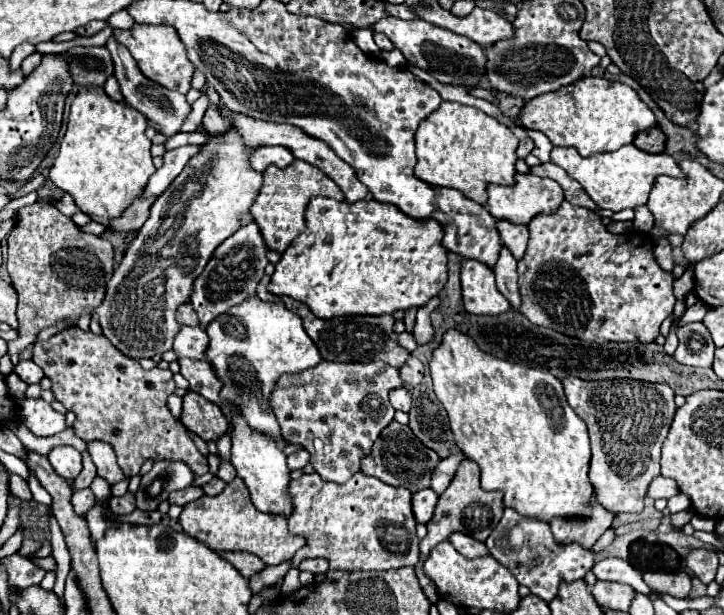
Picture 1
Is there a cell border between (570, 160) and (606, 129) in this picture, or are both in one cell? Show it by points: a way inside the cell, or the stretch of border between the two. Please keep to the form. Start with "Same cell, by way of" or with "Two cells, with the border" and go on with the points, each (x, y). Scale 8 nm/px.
Two cells, with the border (554, 146), (574, 148), (583, 157), (591, 157), (591, 155), (596, 155), (597, 153), (617, 151), (618, 148), (628, 144), (633, 144), (640, 150)

